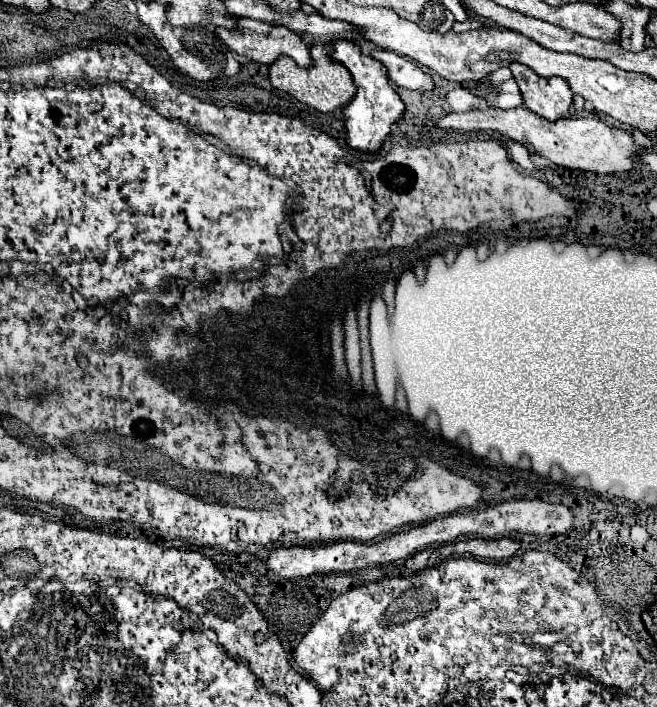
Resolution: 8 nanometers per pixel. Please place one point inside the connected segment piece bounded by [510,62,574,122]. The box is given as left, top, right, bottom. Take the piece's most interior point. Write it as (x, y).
(551, 97)

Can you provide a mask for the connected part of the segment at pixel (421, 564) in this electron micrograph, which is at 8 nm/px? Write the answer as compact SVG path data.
M423 550L405 561L405 567L411 572L416 573L424 570L429 565L429 558L431 552Z

